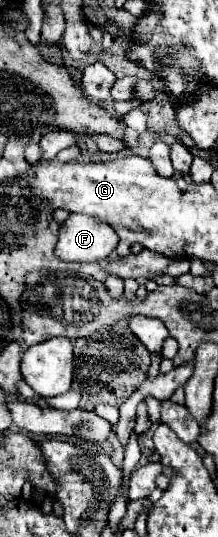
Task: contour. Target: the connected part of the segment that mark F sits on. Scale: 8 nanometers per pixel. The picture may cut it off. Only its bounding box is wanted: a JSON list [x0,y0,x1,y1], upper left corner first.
[56,214,118,262]

